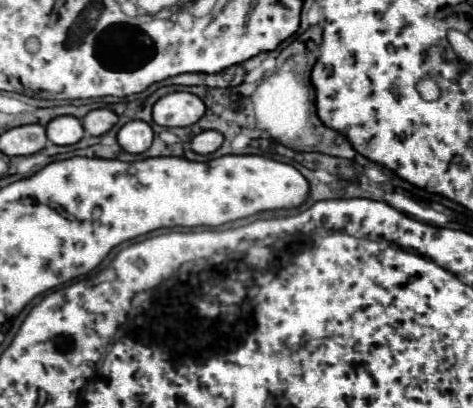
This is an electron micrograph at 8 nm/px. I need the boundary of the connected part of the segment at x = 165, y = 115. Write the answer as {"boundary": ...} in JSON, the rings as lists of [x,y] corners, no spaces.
{"boundary":[[[176,91],[156,101],[152,117],[154,123],[162,127],[190,127],[200,121],[204,111],[202,99],[186,91]]]}

